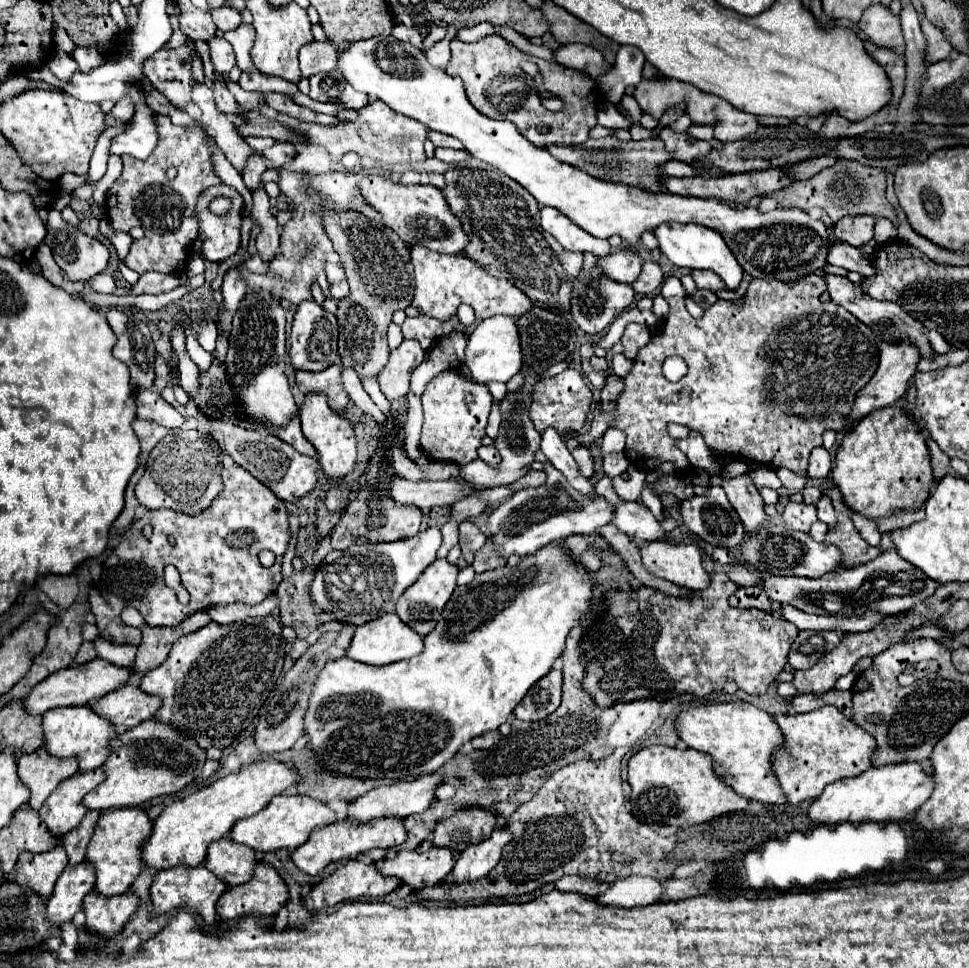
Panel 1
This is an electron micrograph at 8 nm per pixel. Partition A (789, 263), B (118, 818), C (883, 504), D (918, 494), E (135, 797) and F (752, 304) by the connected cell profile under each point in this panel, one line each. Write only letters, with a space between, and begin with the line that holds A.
A
B
C D
E
F

